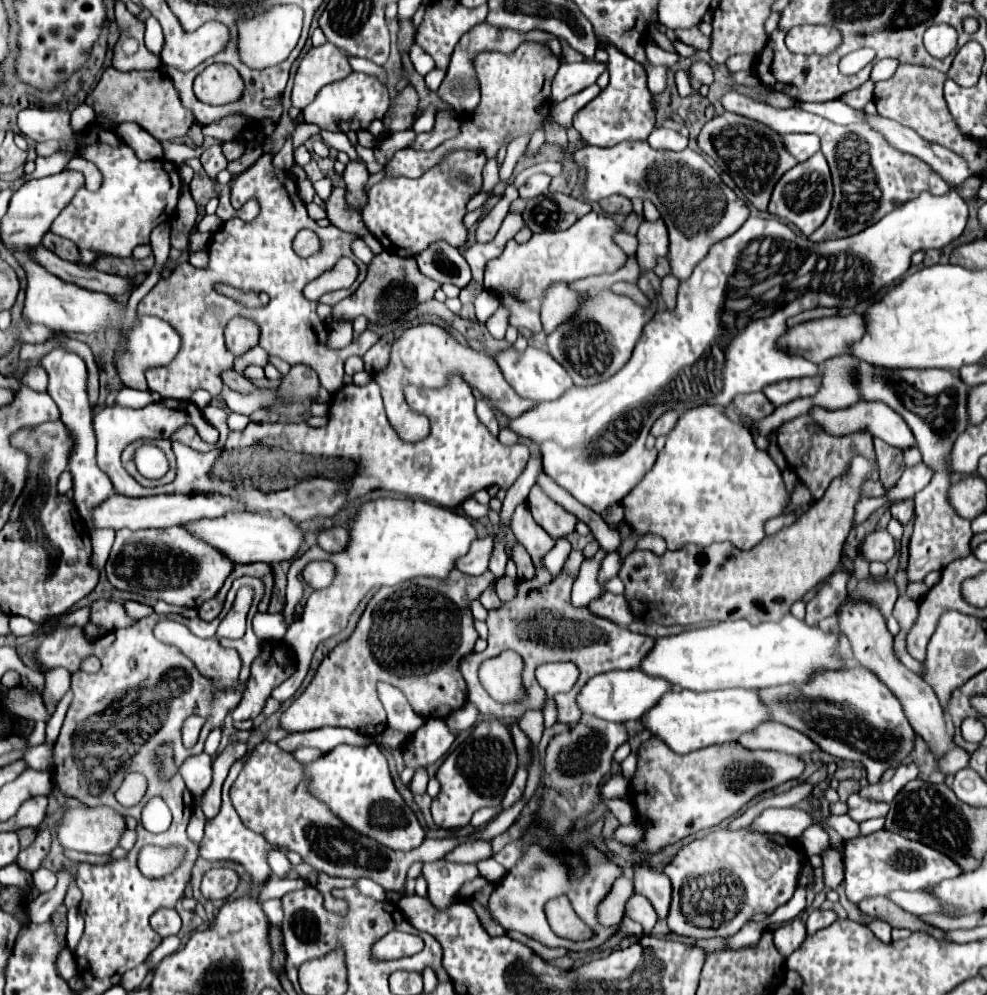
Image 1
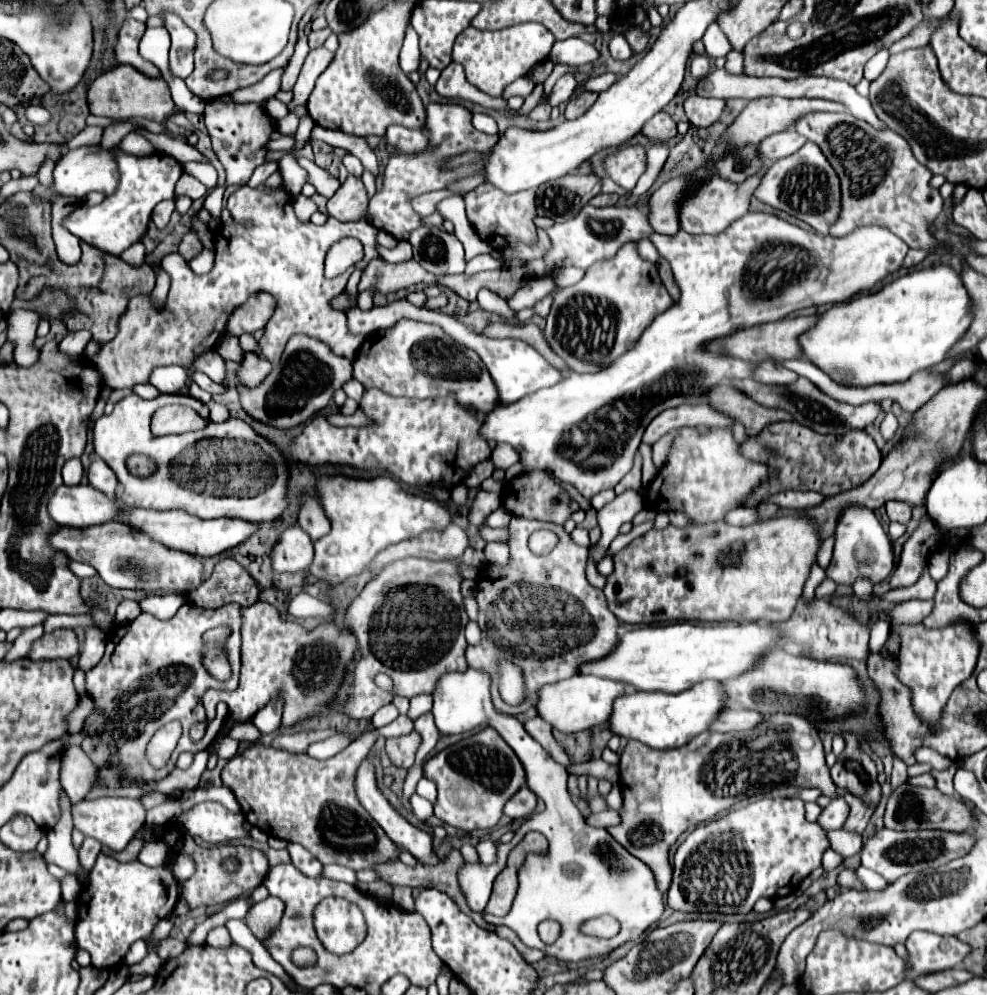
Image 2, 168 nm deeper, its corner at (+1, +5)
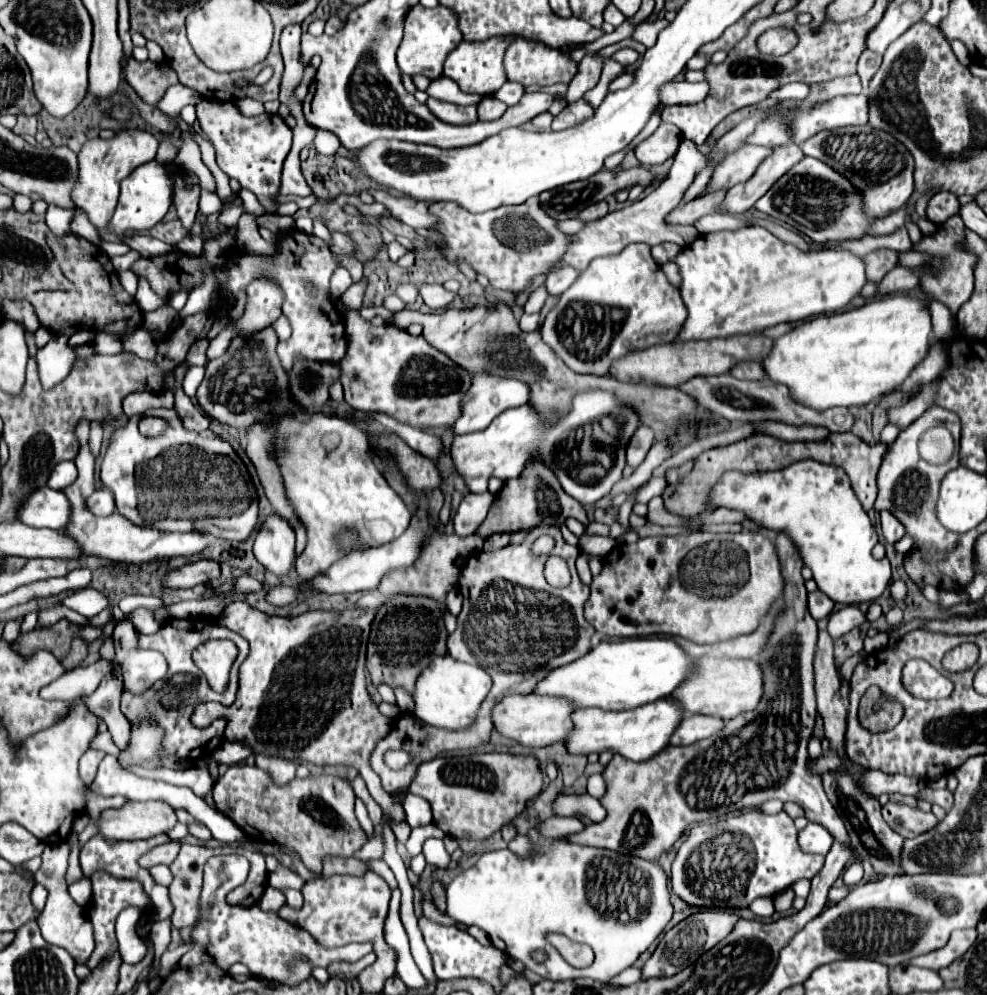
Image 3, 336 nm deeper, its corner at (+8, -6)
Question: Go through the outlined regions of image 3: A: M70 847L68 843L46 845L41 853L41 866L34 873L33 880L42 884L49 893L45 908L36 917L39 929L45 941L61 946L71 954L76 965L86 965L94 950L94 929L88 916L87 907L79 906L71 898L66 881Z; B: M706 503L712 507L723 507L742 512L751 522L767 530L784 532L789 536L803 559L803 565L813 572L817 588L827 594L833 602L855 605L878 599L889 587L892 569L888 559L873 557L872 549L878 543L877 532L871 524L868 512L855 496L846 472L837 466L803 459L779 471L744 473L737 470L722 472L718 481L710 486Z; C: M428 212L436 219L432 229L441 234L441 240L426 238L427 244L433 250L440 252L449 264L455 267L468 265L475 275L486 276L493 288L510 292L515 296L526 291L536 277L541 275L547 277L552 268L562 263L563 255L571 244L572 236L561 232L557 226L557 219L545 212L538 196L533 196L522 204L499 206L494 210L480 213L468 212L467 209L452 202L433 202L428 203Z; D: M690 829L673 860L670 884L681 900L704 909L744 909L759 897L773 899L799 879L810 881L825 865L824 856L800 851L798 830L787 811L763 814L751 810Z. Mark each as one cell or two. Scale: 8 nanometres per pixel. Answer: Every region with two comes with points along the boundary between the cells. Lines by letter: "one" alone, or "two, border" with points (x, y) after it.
A: one
B: one
C: one
D: one

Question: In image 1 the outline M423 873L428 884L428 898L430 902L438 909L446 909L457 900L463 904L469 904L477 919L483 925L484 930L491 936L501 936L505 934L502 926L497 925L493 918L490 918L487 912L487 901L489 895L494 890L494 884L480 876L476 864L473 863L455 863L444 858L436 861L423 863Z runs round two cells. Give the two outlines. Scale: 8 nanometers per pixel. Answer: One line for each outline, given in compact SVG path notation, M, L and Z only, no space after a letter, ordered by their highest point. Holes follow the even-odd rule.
M444 858L425 862L422 867L428 884L428 898L438 909L446 909L455 903L462 887L480 874L476 864L455 863Z
M479 875L462 887L457 900L463 904L469 904L475 910L477 919L489 935L501 936L505 934L503 927L497 925L487 912L487 901L493 890L494 884Z

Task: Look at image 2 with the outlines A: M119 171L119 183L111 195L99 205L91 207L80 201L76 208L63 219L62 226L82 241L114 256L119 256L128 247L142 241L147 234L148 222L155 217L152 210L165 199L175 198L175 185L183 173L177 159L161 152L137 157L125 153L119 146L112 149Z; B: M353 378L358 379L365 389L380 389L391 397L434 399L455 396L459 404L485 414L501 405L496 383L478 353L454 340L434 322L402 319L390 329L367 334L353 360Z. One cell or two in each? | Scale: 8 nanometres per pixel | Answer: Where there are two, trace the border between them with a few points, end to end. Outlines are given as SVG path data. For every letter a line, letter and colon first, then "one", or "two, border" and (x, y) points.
A: one
B: one

